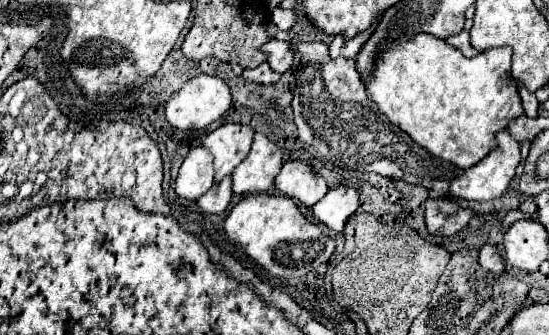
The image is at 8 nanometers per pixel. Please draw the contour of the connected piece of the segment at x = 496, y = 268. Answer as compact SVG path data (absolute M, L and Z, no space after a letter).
M486 244L480 250L480 266L486 272L492 272L492 274L502 274L504 272L504 262L502 262L498 250L492 244Z

